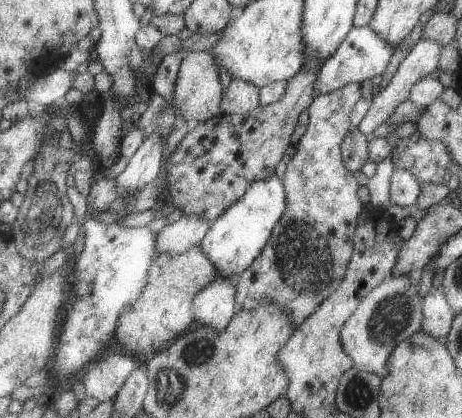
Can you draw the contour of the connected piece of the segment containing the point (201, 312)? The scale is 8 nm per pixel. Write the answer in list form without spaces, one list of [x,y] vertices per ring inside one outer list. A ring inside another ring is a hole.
[[[221,277],[215,279],[206,289],[200,291],[194,302],[194,315],[197,322],[202,325],[209,325],[218,330],[224,331],[228,328],[233,317],[243,308],[236,299],[237,287],[236,279]]]

